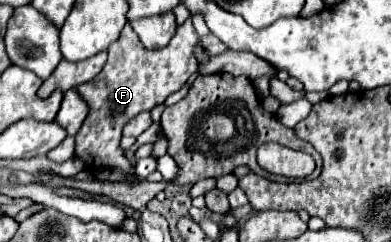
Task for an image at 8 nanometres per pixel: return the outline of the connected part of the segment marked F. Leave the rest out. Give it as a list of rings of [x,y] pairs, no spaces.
[[[187,18],[177,28],[177,34],[169,42],[169,46],[161,50],[147,50],[131,24],[125,24],[119,40],[109,46],[109,58],[103,70],[93,80],[77,86],[77,92],[89,106],[89,114],[81,130],[75,134],[75,158],[79,158],[89,172],[97,172],[103,168],[131,172],[135,168],[127,158],[127,150],[121,148],[123,126],[139,112],[151,110],[153,106],[165,102],[169,94],[179,90],[189,80],[189,76],[197,72],[197,44],[199,36],[191,24],[191,18]]]

